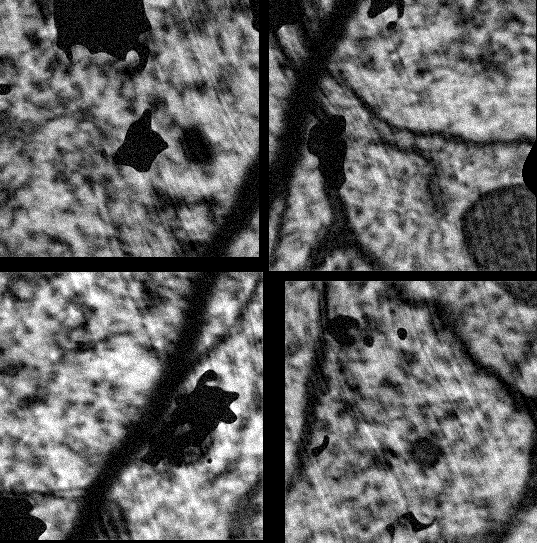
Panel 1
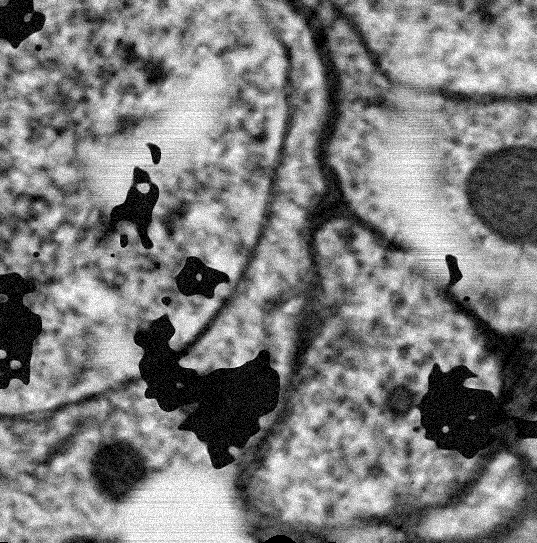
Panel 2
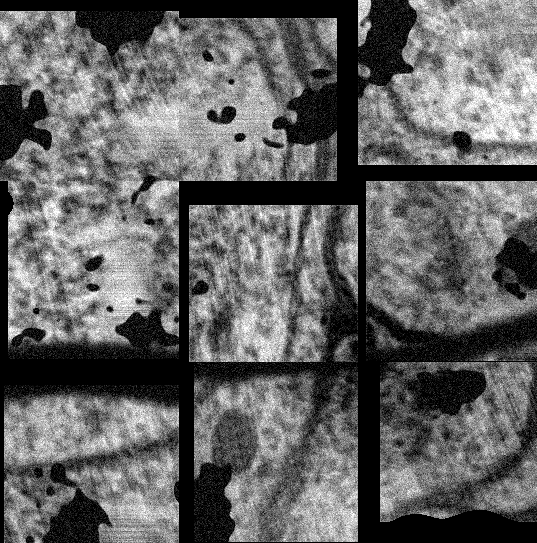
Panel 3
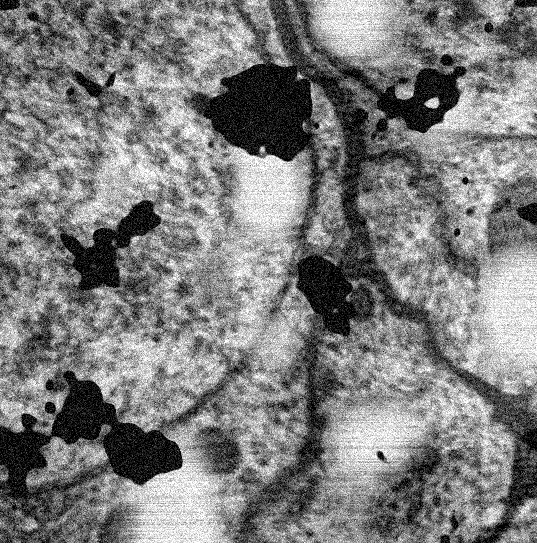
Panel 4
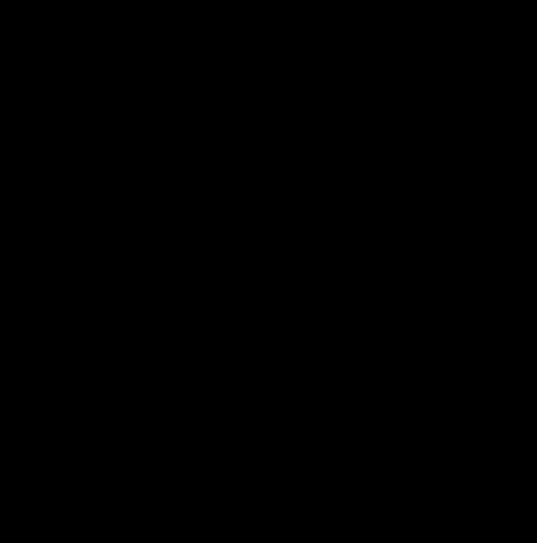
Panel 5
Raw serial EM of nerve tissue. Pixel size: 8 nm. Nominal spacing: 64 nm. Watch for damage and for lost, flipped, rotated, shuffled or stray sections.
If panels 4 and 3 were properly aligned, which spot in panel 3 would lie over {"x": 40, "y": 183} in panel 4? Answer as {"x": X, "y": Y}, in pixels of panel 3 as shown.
{"x": 42, "y": 211}

